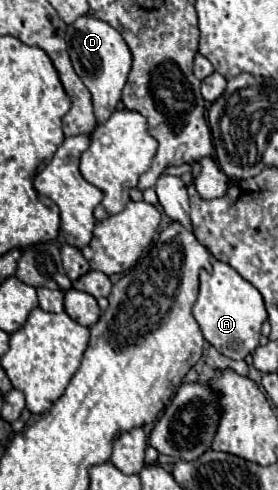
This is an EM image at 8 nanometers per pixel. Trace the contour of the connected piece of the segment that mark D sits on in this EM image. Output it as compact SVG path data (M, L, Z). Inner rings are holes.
M81 16L71 26L67 26L65 40L67 40L67 52L71 56L73 68L91 92L93 112L95 112L95 120L99 126L115 112L115 106L121 100L121 90L123 90L123 86L127 82L127 74L131 70L129 46L115 28L111 28L103 20L89 18L89 16Z

